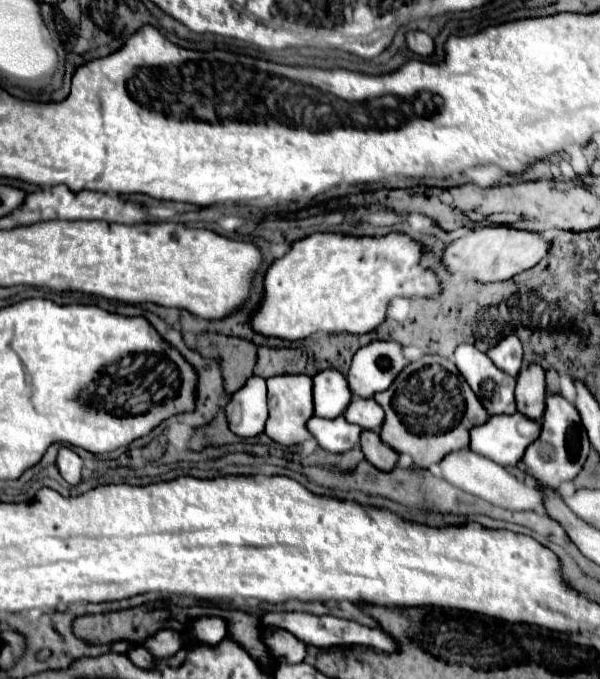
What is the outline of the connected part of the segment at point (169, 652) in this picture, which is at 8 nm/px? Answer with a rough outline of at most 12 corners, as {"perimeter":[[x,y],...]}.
{"perimeter":[[163,629],[153,635],[153,657],[173,657],[181,649],[181,633]]}

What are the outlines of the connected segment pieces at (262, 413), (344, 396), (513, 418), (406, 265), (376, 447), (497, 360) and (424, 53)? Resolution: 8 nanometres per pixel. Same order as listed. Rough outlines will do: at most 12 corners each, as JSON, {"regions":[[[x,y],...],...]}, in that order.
{"regions":[[[261,377],[231,395],[229,429],[239,437],[263,433],[267,385]],[[335,369],[313,377],[315,415],[343,415],[353,399],[347,377]],[[521,413],[471,429],[471,451],[513,467],[539,437]],[[401,233],[295,241],[251,329],[369,333],[393,297],[437,293]],[[375,431],[361,433],[365,459],[381,471],[391,471],[399,453]],[[509,335],[487,351],[499,369],[517,377],[523,347]],[[423,31],[407,35],[407,47],[421,57],[433,55],[433,39]]]}

